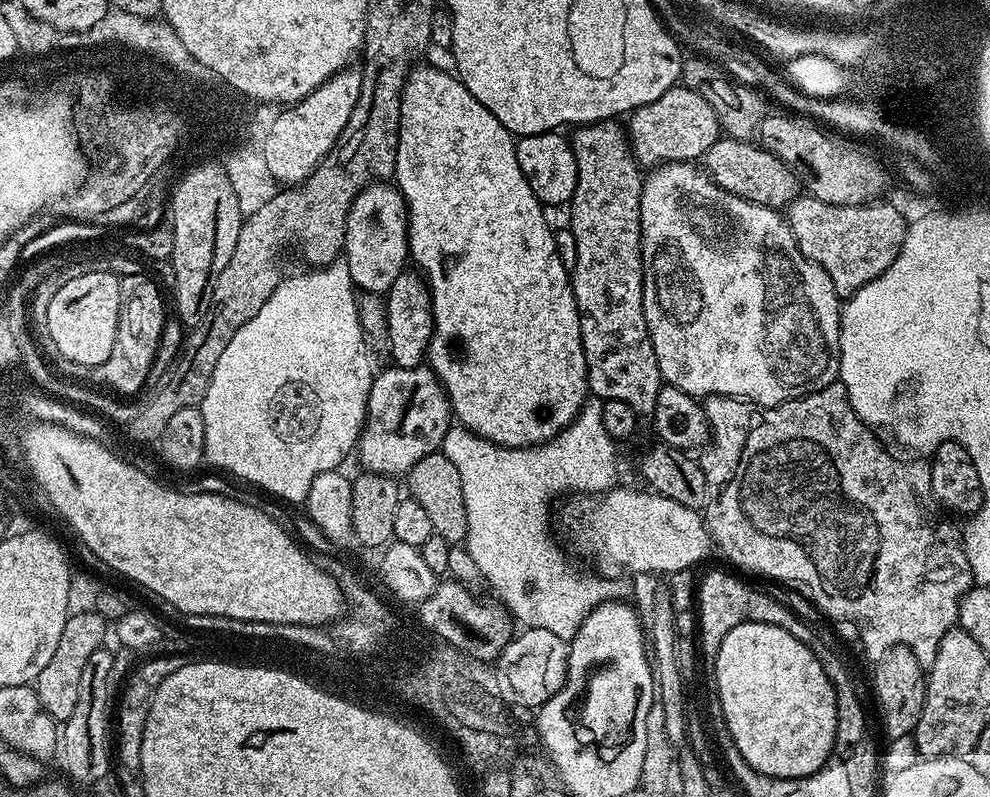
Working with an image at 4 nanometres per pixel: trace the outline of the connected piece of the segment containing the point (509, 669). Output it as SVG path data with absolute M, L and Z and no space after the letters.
M527 628L517 633L498 657L500 670L519 700L531 710L539 709L565 684L568 644L550 630Z

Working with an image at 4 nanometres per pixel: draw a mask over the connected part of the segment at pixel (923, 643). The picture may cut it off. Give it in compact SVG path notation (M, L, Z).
M839 382L827 384L822 390L811 392L808 396L799 396L797 400L788 400L785 404L776 404L772 408L764 408L761 404L753 404L751 400L735 396L709 396L703 401L702 407L710 433L706 447L698 456L699 466L706 474L708 491L708 503L704 505L702 515L713 545L724 551L724 556L730 563L737 564L756 576L765 576L768 580L777 580L780 584L797 588L822 615L829 616L834 623L853 624L866 647L887 650L903 646L916 655L920 664L930 666L934 662L934 654L938 654L938 642L942 642L951 628L957 627L960 599L974 584L970 562L966 562L961 529L955 528L948 521L951 519L936 501L930 482L931 463L924 458L899 460L898 457L891 456L880 445L880 440L876 437L879 435L860 421L848 400L846 386Z

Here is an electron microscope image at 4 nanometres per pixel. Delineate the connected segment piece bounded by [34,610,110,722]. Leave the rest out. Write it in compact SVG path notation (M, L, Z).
M94 610L88 612L73 611L68 617L66 626L62 626L62 639L54 649L54 655L42 674L34 681L38 694L38 702L57 722L66 722L70 714L74 714L74 706L78 703L78 690L82 687L82 670L86 670L86 662L90 662L90 654L98 650L105 643L104 635L110 632L109 621L103 620Z

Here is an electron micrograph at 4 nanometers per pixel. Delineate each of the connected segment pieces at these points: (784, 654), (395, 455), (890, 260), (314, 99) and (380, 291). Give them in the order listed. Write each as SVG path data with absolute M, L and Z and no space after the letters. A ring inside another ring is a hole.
M750 622L749 624L739 624L726 638L722 640L722 646L718 649L716 661L716 681L714 687L720 696L720 714L723 723L726 725L726 732L732 735L732 740L736 743L739 759L748 767L761 776L775 776L777 780L794 780L799 776L809 776L828 763L833 755L836 746L836 727L838 726L838 706L836 705L836 691L826 674L824 664L815 656L813 649L802 643L794 634L782 630L773 624L763 624L762 622Z
M388 366L385 372L377 371L372 377L368 413L360 431L358 457L369 472L403 477L412 469L414 462L426 458L426 454L437 451L443 445L453 420L452 404L431 368Z
M807 194L797 195L786 208L786 219L802 254L813 260L834 282L836 295L852 296L871 280L877 280L898 258L906 231L906 219L892 204L827 204Z
M346 67L322 82L309 96L280 111L275 125L266 134L265 144L267 165L277 182L284 186L302 184L340 143L346 122L350 122L350 114L354 114L354 106L358 106L363 77L359 67Z
M388 182L368 185L358 194L351 204L346 220L346 238L344 239L344 257L348 264L352 280L359 291L372 292L374 296L386 294L394 284L398 274L405 269L408 254L408 210L404 196L398 188Z

